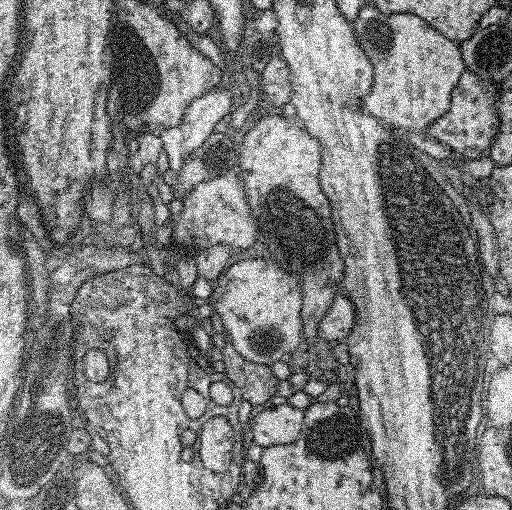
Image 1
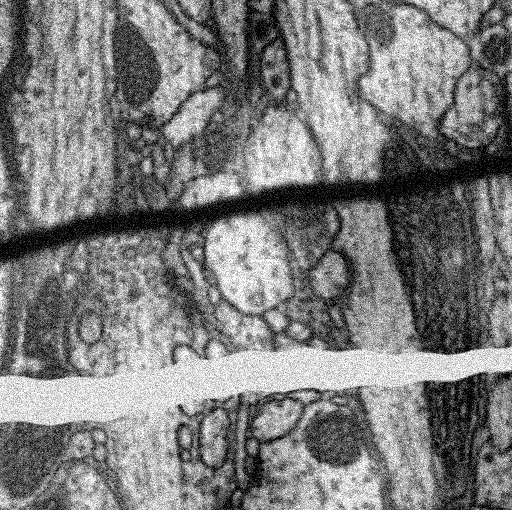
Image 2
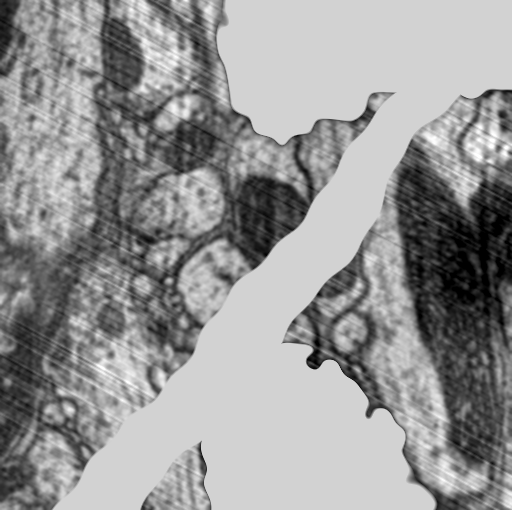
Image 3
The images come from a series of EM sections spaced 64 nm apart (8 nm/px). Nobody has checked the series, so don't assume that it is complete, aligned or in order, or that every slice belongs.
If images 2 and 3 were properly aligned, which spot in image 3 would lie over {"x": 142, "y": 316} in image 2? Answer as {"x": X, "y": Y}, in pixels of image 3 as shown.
{"x": 112, "y": 333}

